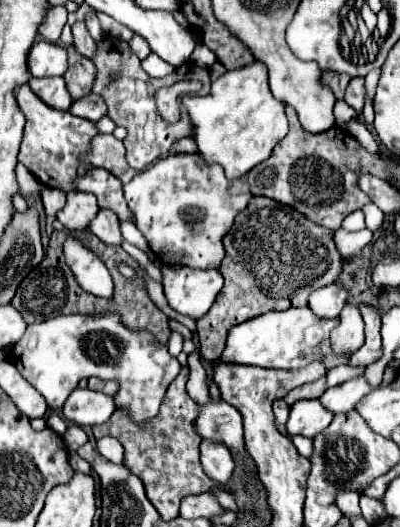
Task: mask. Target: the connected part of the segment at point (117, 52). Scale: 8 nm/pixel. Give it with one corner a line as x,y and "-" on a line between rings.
110,36
98,44
98,50
96,50
92,62
98,70
92,92
100,94
104,98
104,102
108,104
108,118
114,120
116,126
124,126
128,130
128,136
124,138
126,160
134,170
144,170
148,164
152,164
160,156
166,156
170,152
170,146
174,140
192,134
192,124
182,130
176,130
176,124
168,124
160,116
156,102
154,102
154,94
158,88
170,86
170,84
186,78
186,74
190,72
188,64
176,68
176,72
166,78
156,78
156,84
150,84
154,80
142,70
138,56
130,52
128,44
120,38
110,38

